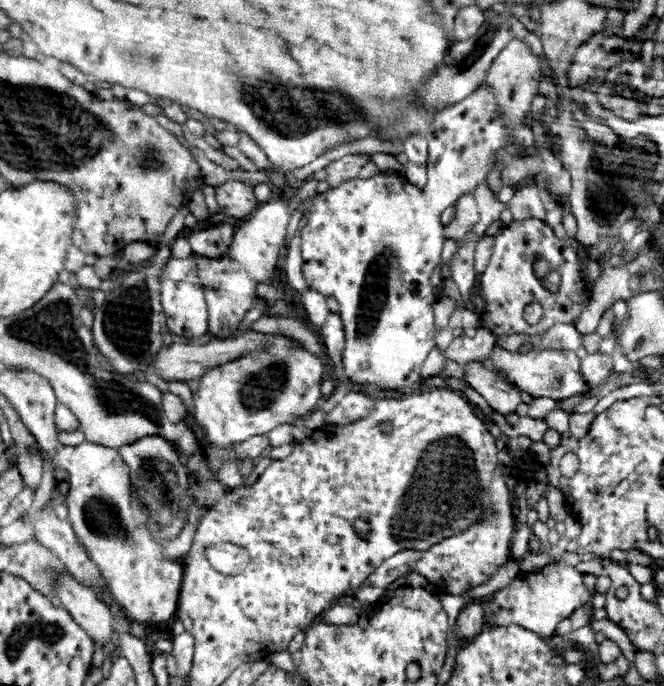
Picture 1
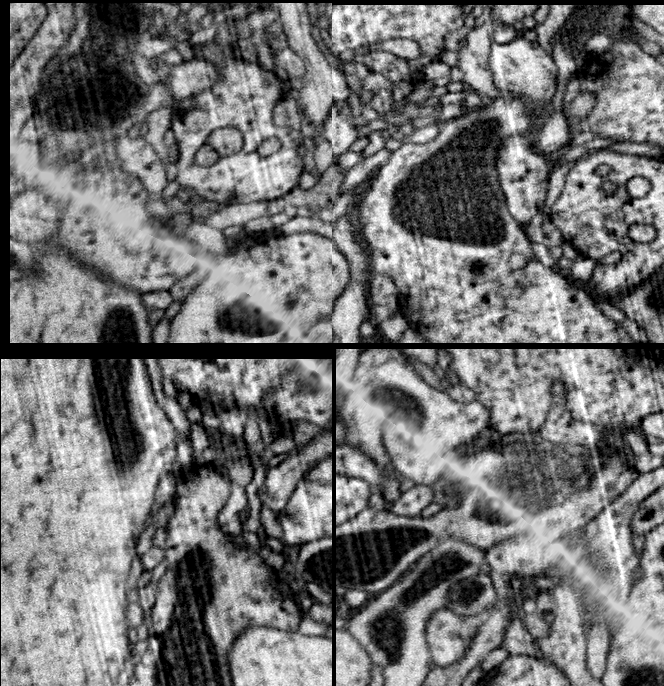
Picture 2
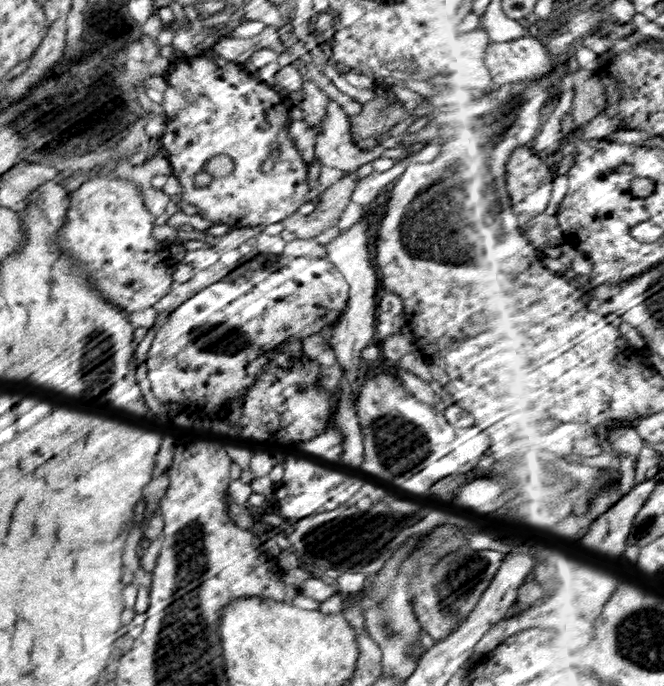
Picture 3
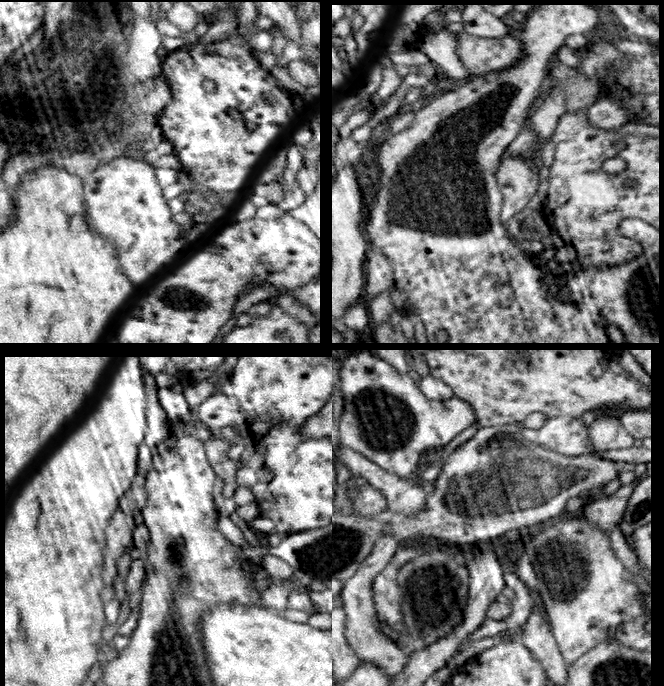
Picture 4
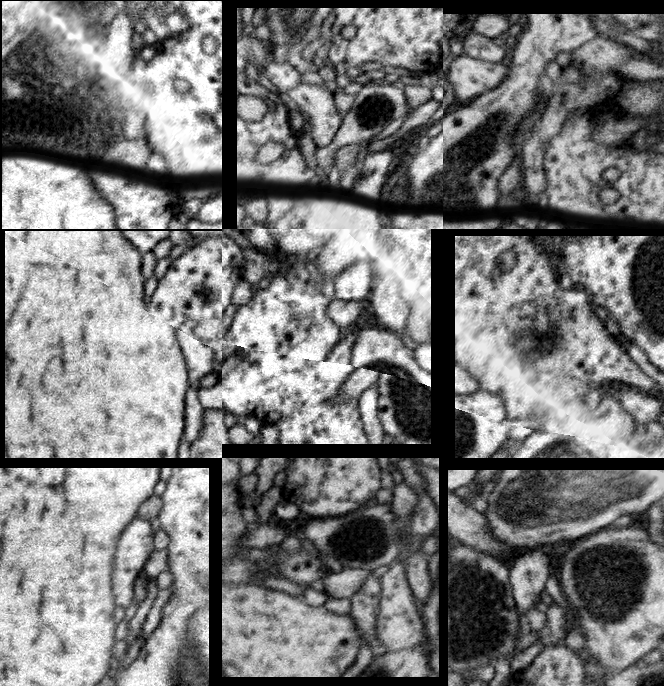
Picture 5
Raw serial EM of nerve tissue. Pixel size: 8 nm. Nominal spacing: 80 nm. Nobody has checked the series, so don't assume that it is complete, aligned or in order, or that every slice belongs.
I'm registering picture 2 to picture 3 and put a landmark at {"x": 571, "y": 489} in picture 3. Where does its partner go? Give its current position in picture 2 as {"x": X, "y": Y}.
{"x": 577, "y": 477}

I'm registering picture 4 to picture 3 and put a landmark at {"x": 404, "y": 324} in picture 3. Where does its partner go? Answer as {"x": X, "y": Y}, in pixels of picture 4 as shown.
{"x": 390, "y": 295}

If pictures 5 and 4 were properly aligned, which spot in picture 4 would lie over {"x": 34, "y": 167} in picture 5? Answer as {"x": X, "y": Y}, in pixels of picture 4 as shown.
{"x": 41, "y": 199}

